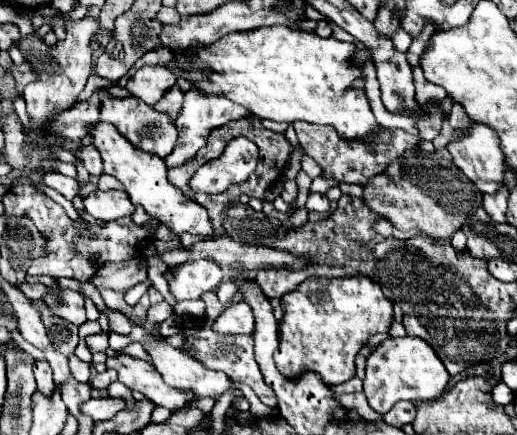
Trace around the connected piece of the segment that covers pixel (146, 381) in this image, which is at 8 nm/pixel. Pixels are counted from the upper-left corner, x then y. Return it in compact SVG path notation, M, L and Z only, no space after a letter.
M121 353L117 357L107 357L105 365L107 369L115 369L119 373L119 381L125 387L133 391L141 391L147 399L171 411L185 407L185 403L193 399L187 397L187 393L179 393L177 389L171 389L149 361Z

